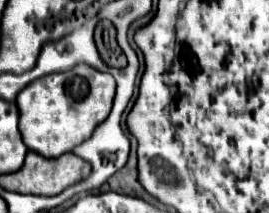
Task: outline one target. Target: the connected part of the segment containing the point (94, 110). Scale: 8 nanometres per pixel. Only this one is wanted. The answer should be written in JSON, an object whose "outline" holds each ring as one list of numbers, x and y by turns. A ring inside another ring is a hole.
{"outline":[[85,63,73,67,71,71,65,73,53,73,45,75,41,79,31,81,19,95,17,95,17,107,19,107,19,129,23,135,25,145,43,155,43,157,61,157,63,153,69,153,73,147,83,143,85,139,91,137,95,127,103,123,111,111,115,97,115,79,109,73,101,73]]}

